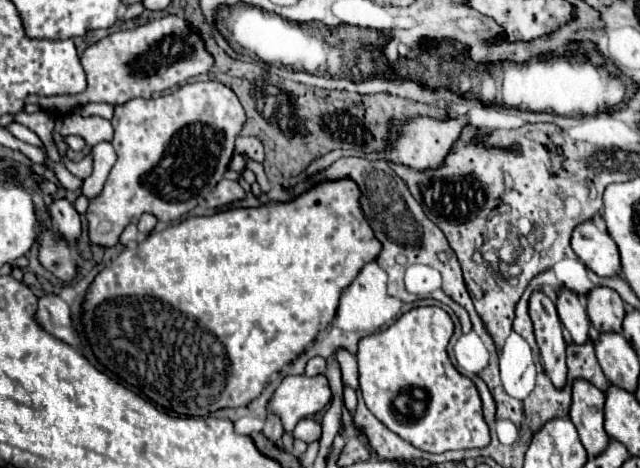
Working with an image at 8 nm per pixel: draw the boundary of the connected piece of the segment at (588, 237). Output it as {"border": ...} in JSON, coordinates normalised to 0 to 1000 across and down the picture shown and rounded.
{"border":[[[930,468],[927,476],[908,476],[895,494],[892,528],[902,549],[917,566],[917,575],[933,583],[936,592],[958,592],[970,583],[967,536],[945,476]]]}

